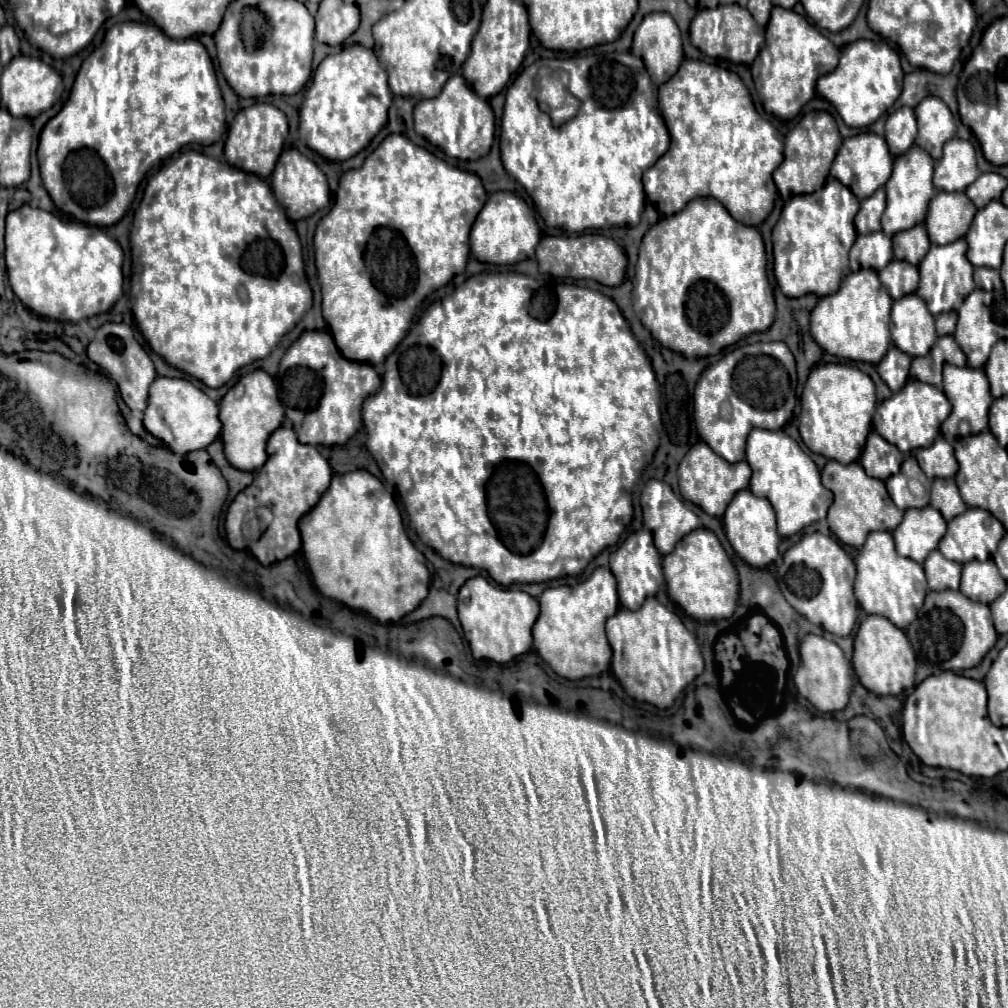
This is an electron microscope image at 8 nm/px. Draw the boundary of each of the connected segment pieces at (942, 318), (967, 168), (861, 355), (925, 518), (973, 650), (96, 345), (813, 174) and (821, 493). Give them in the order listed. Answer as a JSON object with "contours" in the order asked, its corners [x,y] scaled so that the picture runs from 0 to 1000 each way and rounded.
{"contours":[[[[940,309],[940,311],[931,313],[929,314],[929,328],[931,328],[931,332],[944,332],[946,326],[948,326],[948,318],[950,318],[948,309]]],[[[942,138],[937,142],[937,154],[927,166],[927,186],[935,189],[956,189],[970,178],[966,146],[956,138]]],[[[865,267],[849,269],[837,277],[829,293],[815,295],[812,303],[806,307],[804,330],[810,336],[810,340],[823,352],[869,362],[879,352],[885,340],[883,305],[885,305],[885,295],[873,281],[871,271]]],[[[927,503],[901,505],[897,517],[889,523],[887,537],[893,553],[917,559],[923,547],[927,547],[937,533],[938,517]]],[[[923,586],[911,608],[911,614],[917,626],[909,636],[911,654],[927,664],[954,666],[968,662],[990,634],[982,602],[962,596],[952,586]]],[[[103,320],[95,328],[95,334],[89,338],[85,350],[87,350],[89,358],[93,358],[105,370],[109,370],[109,374],[115,378],[115,382],[119,386],[119,392],[121,392],[123,400],[129,406],[137,406],[137,408],[145,406],[147,386],[149,386],[151,378],[155,376],[155,368],[153,368],[153,360],[147,354],[147,350],[133,336],[133,330],[131,330],[129,322],[123,322],[123,320]]],[[[819,110],[800,112],[794,118],[794,122],[784,130],[784,136],[780,138],[780,146],[778,146],[778,160],[768,170],[768,182],[770,182],[776,197],[784,197],[786,193],[806,191],[806,189],[813,188],[819,182],[823,164],[829,156],[829,150],[833,148],[833,142],[835,142],[835,136],[831,132],[827,116],[823,112],[819,112]]],[[[746,426],[740,439],[740,457],[746,463],[744,487],[766,499],[776,533],[790,531],[798,523],[819,513],[827,491],[813,479],[813,467],[804,451],[800,451],[796,443],[778,428]]]]}

